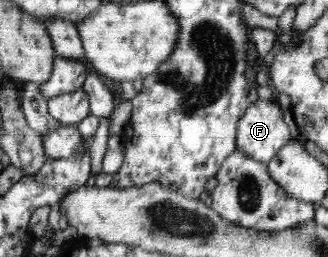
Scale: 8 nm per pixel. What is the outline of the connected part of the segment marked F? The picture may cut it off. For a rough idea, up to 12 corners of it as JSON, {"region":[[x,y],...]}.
{"region":[[276,101],[240,117],[236,150],[265,164],[291,142]]}

